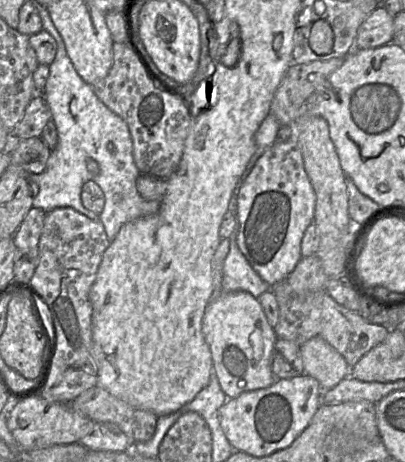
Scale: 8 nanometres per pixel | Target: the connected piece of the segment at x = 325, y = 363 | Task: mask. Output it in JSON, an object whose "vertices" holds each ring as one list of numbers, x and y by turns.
{"vertices":[[316,336,299,346,304,373,315,378,323,390,335,387,349,376,345,358,322,337]]}

